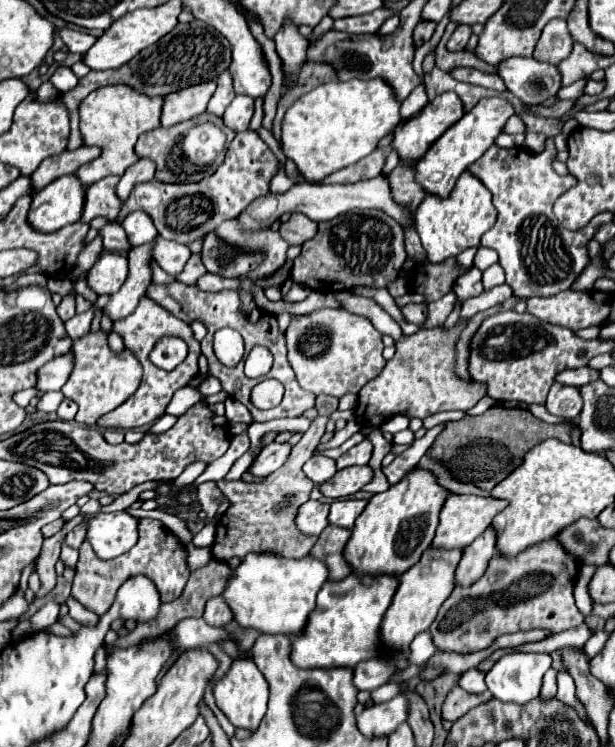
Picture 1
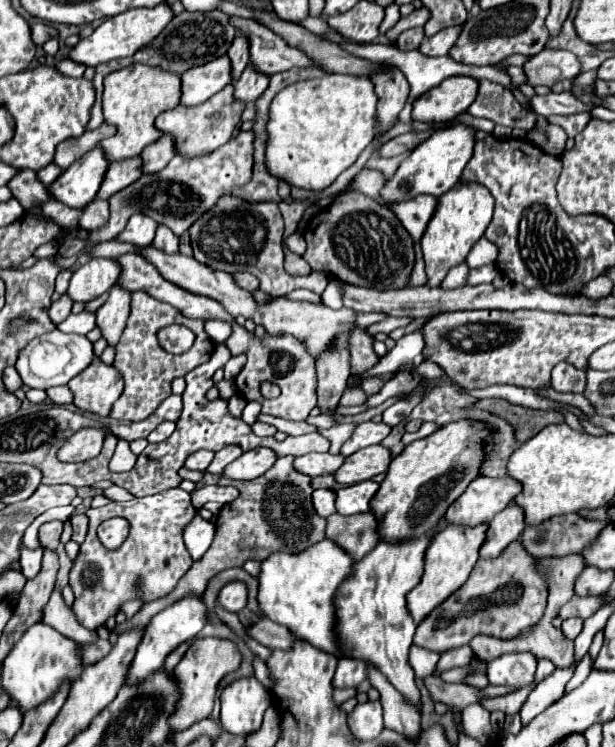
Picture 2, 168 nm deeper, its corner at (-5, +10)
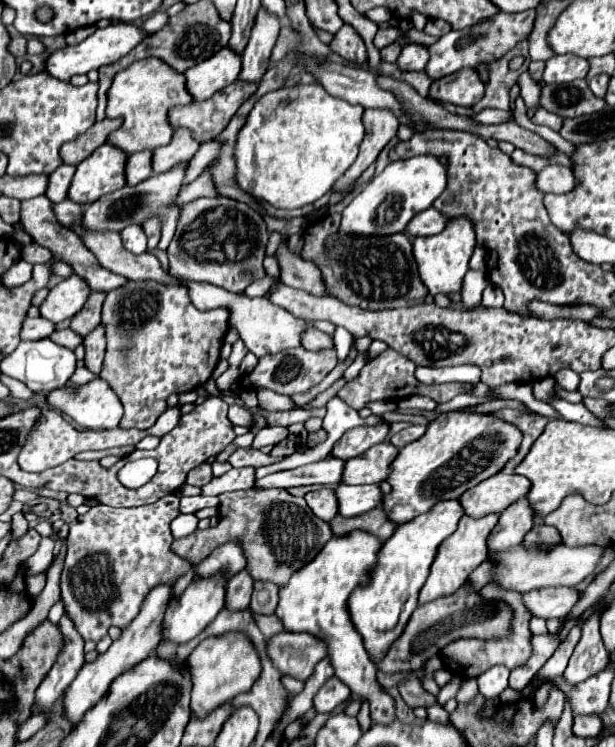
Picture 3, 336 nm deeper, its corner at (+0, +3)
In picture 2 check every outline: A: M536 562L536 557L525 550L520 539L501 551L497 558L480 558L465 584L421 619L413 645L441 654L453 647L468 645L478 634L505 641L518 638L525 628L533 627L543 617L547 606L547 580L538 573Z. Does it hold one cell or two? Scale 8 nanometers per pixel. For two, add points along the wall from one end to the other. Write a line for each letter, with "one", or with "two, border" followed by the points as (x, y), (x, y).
A: one

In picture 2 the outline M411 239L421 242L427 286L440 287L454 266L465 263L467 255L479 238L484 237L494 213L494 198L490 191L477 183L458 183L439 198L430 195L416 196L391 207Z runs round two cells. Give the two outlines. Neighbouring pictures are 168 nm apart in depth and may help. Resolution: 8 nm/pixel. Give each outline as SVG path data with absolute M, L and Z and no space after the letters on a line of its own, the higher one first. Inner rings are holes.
M458 183L438 198L438 206L421 237L427 286L440 287L454 266L465 263L467 255L479 238L484 237L494 213L494 198L477 183Z
M423 194L406 202L399 202L391 210L409 232L414 243L417 243L421 241L437 206L438 198Z

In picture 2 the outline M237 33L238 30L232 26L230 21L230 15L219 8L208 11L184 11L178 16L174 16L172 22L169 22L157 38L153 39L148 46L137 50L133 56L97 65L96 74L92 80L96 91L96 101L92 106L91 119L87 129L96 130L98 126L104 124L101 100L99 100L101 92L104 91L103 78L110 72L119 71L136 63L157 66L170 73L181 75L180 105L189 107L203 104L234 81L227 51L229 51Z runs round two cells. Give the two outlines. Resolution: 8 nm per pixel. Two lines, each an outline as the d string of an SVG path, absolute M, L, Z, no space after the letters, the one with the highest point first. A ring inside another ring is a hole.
M219 8L208 11L184 11L178 16L174 16L172 22L169 22L157 38L153 39L148 46L137 50L133 56L97 65L96 74L92 80L96 91L96 101L92 106L91 119L87 129L96 130L98 126L104 124L103 114L101 114L101 100L99 98L101 98L101 92L104 91L103 78L110 72L116 72L132 64L140 63L157 66L170 73L182 75L186 70L205 65L215 60L215 58L227 55L227 51L229 51L237 33L238 30L232 26L230 21L230 15Z
M228 55L215 58L205 65L186 70L181 75L180 105L198 106L234 81Z

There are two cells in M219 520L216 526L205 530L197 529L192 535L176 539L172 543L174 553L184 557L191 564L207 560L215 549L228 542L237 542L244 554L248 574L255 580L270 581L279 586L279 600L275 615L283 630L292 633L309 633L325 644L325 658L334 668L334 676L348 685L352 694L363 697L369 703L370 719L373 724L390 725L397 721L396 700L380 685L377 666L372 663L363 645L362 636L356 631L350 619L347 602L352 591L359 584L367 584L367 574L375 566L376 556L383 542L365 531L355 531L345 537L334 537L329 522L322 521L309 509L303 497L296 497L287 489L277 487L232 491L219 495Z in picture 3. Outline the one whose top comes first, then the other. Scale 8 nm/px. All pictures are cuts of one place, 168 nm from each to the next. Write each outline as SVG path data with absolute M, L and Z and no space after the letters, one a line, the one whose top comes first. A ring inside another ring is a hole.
M254 487L248 490L232 491L219 495L220 504L217 507L219 511L219 520L216 526L211 526L205 530L197 529L192 535L176 539L172 543L174 553L184 557L191 564L200 564L207 560L215 549L228 542L237 542L244 554L248 574L255 580L270 581L276 586L284 586L288 583L289 577L293 575L304 564L312 561L317 553L320 553L326 542L333 537L329 527L329 522L322 521L314 515L309 509L303 497L296 497L289 493L287 489L277 487L258 488Z
M355 531L345 537L331 537L312 561L293 573L288 583L279 586L279 600L275 615L282 623L283 630L292 633L309 633L324 642L325 658L329 659L330 665L334 668L334 676L348 685L353 695L366 699L370 705L370 719L373 724L390 725L397 721L396 700L388 694L385 686L380 685L377 666L372 663L371 657L364 648L362 636L356 631L347 607L354 588L359 584L367 584L367 574L375 566L376 556L382 545L383 542L380 542L379 538L374 538L365 531Z

